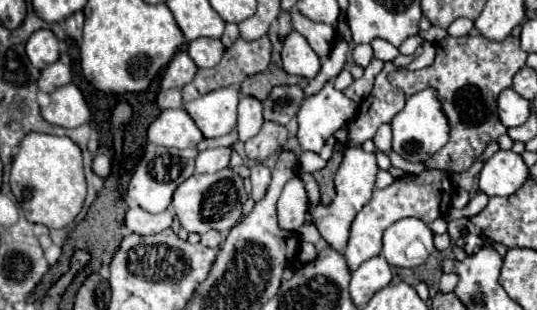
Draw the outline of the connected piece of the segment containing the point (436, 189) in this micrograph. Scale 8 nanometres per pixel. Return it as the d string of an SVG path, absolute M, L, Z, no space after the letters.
M423 170L419 174L405 174L403 178L393 180L391 186L383 190L377 188L371 200L361 208L361 212L353 220L349 244L343 252L349 268L357 270L365 260L381 254L381 248L383 248L381 236L393 222L413 216L423 220L425 224L431 224L435 218L445 216L451 208L451 198L455 190L457 190L457 184L453 180L453 172L447 172L447 170Z

